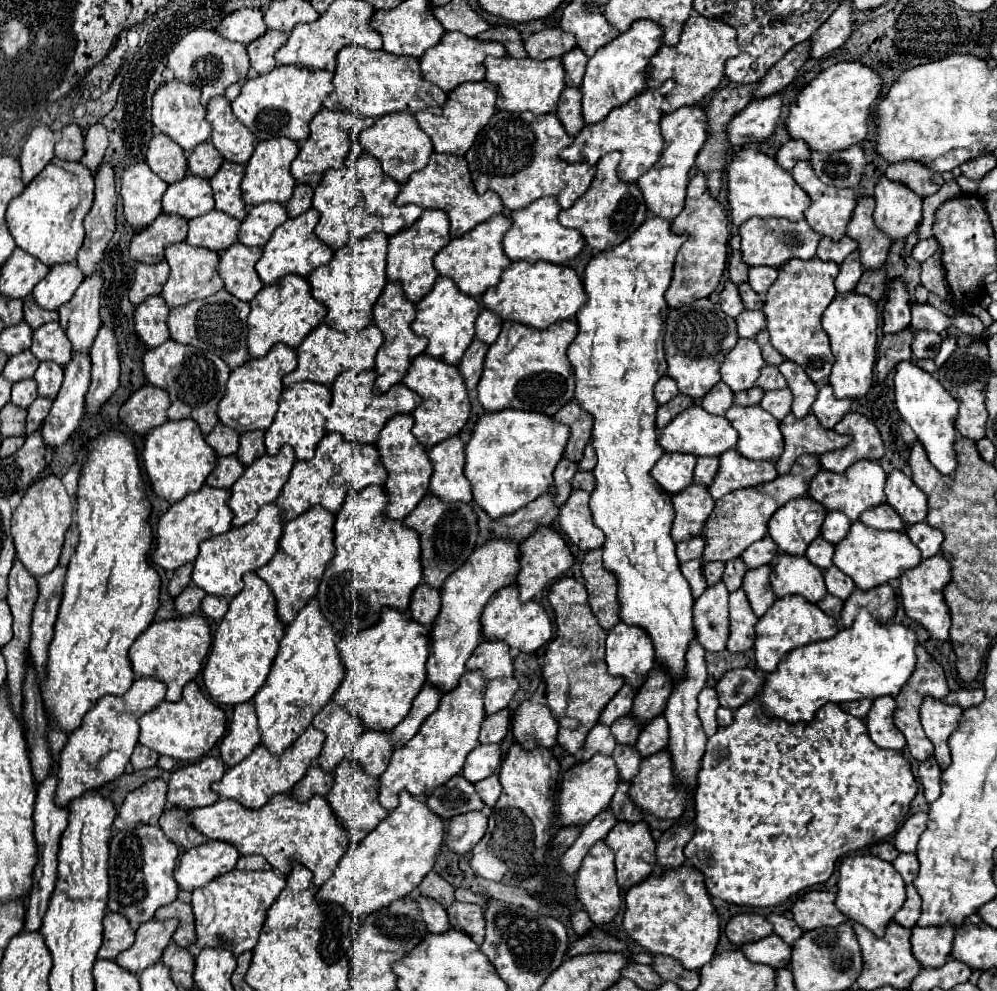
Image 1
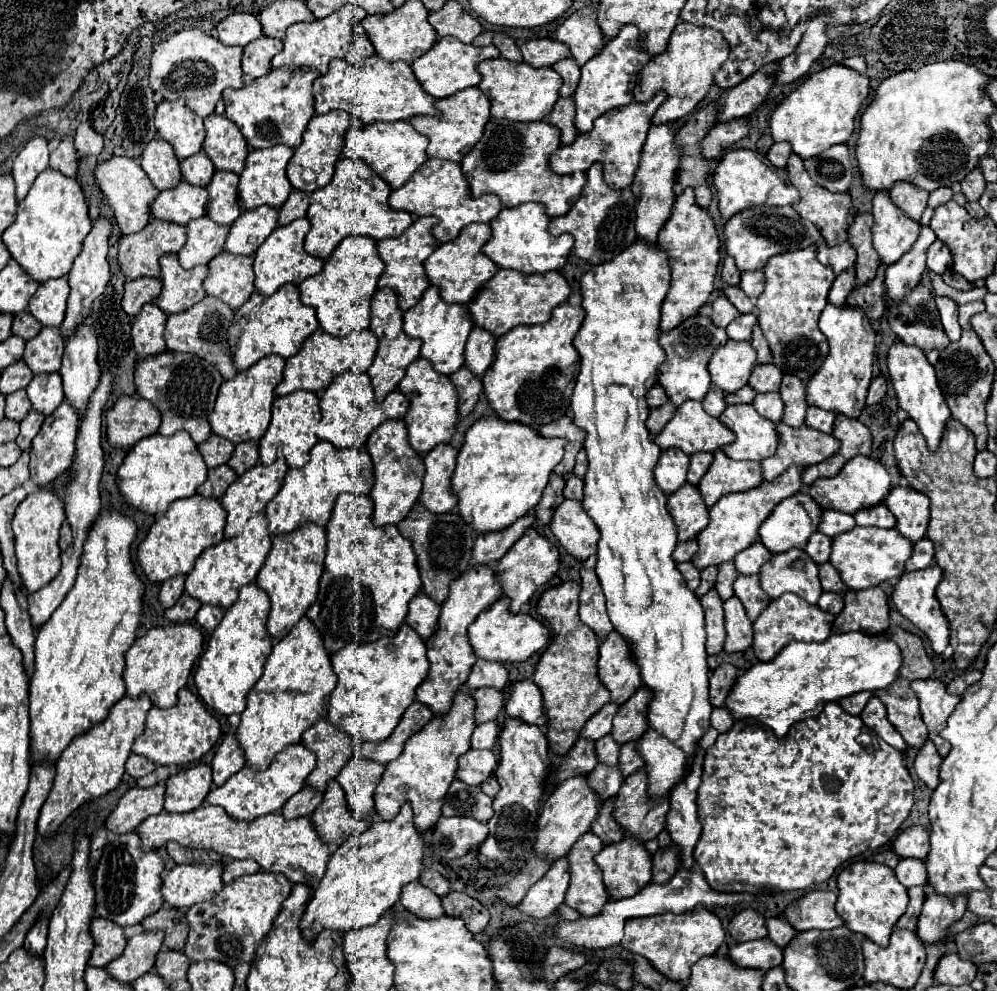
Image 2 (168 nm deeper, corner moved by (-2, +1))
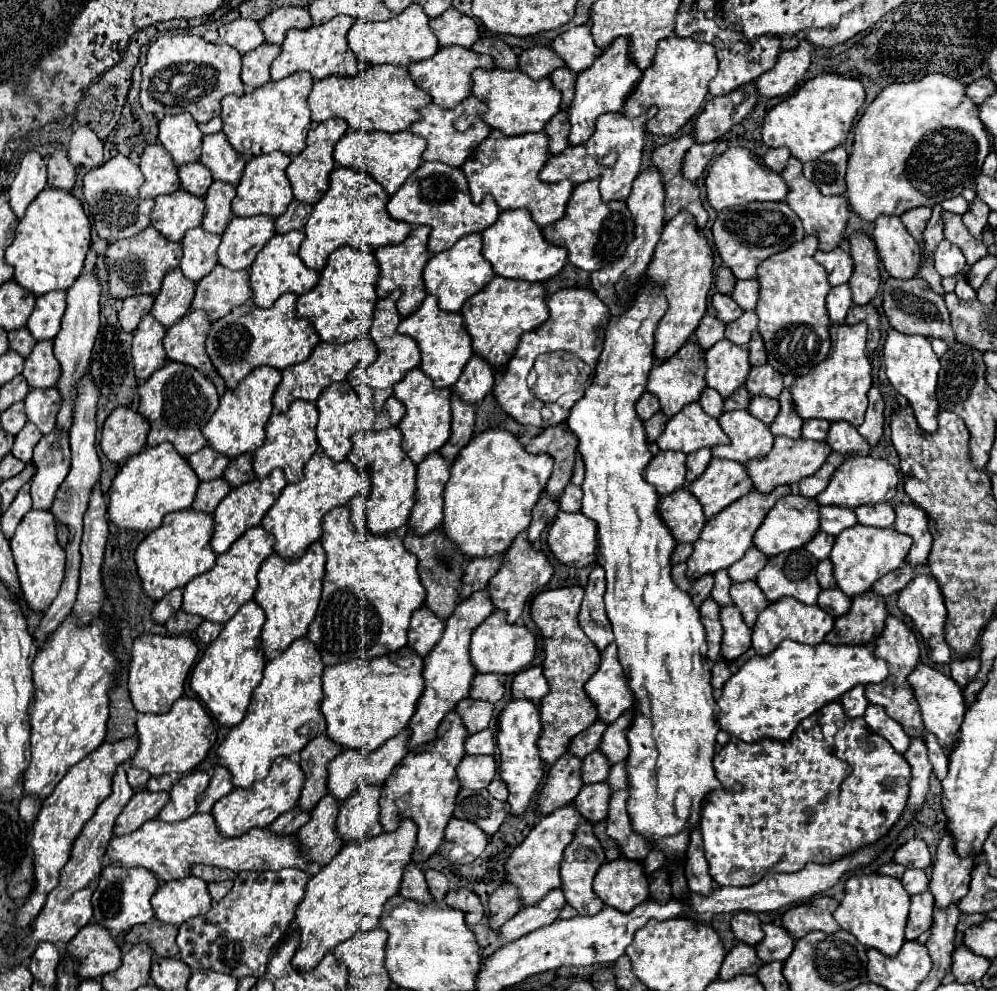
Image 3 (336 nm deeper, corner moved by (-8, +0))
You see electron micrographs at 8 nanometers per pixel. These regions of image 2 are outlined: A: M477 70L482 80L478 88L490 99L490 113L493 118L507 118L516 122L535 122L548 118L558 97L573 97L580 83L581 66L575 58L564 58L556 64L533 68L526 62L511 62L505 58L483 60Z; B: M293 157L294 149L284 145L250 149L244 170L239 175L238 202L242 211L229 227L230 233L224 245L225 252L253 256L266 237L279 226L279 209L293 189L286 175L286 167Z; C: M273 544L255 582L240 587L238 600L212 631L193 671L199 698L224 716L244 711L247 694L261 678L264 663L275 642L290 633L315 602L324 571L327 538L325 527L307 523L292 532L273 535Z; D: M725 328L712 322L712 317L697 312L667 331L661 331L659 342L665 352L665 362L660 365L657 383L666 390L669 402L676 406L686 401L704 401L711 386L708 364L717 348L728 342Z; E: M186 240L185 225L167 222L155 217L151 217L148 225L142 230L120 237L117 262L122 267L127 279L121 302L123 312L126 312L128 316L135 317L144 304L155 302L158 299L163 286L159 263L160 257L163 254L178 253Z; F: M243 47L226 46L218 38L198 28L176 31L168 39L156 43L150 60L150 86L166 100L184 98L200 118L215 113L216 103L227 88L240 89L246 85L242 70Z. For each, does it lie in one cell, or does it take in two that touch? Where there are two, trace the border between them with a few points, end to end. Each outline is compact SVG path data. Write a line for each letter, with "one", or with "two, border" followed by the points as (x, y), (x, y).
A: two, border (550, 67), (559, 75), (562, 81), (558, 91), (559, 96)
B: two, border (278, 209), (264, 204), (242, 210)
C: two, border (254, 582), (269, 598), (270, 606), (266, 628), (269, 635), (275, 641)
D: one
E: two, border (160, 277), (141, 276), (127, 280)
F: one

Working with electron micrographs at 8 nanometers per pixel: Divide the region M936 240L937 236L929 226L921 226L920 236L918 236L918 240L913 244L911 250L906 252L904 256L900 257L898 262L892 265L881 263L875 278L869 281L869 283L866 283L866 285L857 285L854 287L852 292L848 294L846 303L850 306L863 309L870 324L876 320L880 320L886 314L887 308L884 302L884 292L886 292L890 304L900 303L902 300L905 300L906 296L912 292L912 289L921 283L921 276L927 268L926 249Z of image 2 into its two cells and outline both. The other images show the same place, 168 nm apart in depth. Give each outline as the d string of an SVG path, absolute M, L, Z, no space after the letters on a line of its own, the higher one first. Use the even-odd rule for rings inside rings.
M921 226L920 236L911 250L900 257L898 262L887 265L885 270L885 292L889 303L900 303L919 286L921 276L927 268L926 249L937 240L929 226Z
M881 263L875 278L866 285L854 287L846 299L848 305L863 309L870 324L880 320L886 314L887 306L884 302L885 270L887 270L887 265Z

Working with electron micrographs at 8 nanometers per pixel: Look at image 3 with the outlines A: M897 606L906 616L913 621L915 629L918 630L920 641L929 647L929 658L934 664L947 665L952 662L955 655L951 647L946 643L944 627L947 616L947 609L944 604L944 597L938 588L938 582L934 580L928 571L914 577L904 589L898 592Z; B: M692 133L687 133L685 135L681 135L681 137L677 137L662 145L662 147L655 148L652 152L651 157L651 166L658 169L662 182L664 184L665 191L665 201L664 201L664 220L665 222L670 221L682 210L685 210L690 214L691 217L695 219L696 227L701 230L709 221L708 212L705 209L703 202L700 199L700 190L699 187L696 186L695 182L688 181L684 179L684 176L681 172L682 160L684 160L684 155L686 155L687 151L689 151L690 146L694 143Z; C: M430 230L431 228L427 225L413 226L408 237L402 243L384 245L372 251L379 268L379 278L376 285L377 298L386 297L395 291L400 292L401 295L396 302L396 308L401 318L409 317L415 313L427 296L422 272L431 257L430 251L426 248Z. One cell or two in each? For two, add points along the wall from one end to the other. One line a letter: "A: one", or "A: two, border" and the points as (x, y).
A: one
B: one
C: one

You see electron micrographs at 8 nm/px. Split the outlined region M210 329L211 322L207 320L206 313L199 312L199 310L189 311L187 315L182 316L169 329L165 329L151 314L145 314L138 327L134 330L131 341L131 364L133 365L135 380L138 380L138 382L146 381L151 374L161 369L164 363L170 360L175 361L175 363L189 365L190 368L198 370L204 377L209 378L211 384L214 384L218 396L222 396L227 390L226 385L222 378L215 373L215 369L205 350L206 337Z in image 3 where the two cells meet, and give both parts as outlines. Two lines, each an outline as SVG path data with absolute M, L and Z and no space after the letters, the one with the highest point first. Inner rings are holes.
M189 311L175 325L166 330L163 349L167 360L189 365L198 370L214 384L218 396L227 390L222 378L215 373L210 358L205 350L206 337L211 329L211 322L204 312Z
M145 314L133 332L131 364L135 380L144 382L166 363L163 340L166 330L151 314Z

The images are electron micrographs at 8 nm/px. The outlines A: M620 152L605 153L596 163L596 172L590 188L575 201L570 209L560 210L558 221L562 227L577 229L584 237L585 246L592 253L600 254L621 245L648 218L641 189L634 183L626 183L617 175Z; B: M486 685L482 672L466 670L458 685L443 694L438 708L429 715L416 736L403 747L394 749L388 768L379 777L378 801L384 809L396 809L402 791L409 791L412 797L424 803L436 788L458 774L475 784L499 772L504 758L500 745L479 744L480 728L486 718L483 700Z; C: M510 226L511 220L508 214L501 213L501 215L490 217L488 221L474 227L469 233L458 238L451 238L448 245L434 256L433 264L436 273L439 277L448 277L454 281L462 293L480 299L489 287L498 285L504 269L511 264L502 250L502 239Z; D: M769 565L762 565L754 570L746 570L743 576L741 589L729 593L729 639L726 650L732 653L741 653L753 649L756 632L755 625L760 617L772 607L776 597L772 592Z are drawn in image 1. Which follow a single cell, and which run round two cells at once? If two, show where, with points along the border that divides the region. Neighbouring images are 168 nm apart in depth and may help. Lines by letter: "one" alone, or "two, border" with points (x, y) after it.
A: one
B: two, border (478, 743), (465, 757), (461, 773)
C: one
D: two, border (741, 587), (751, 611), (758, 618)

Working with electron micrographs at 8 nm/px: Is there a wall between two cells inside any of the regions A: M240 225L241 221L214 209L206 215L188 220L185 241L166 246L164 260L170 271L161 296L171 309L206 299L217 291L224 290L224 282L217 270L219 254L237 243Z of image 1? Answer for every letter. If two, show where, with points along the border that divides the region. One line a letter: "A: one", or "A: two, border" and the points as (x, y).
A: two, border (185, 242), (194, 246), (203, 246), (219, 253)

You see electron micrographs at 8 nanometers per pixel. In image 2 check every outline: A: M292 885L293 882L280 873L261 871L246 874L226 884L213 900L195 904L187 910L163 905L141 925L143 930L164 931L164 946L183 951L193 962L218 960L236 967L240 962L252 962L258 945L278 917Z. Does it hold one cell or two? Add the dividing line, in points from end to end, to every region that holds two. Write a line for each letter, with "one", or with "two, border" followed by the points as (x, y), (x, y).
A: two, border (186, 910), (185, 917), (187, 919), (188, 933), (183, 950)

